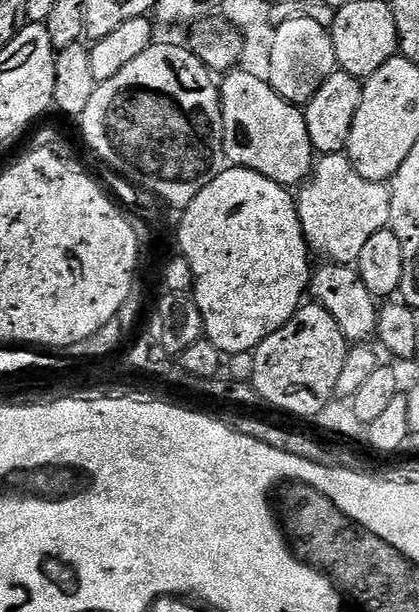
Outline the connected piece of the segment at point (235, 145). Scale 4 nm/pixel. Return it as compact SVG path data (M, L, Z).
M235 69L220 83L218 111L222 115L220 151L236 167L246 167L290 189L312 170L316 152L310 143L303 112L272 90L269 82L250 71Z

